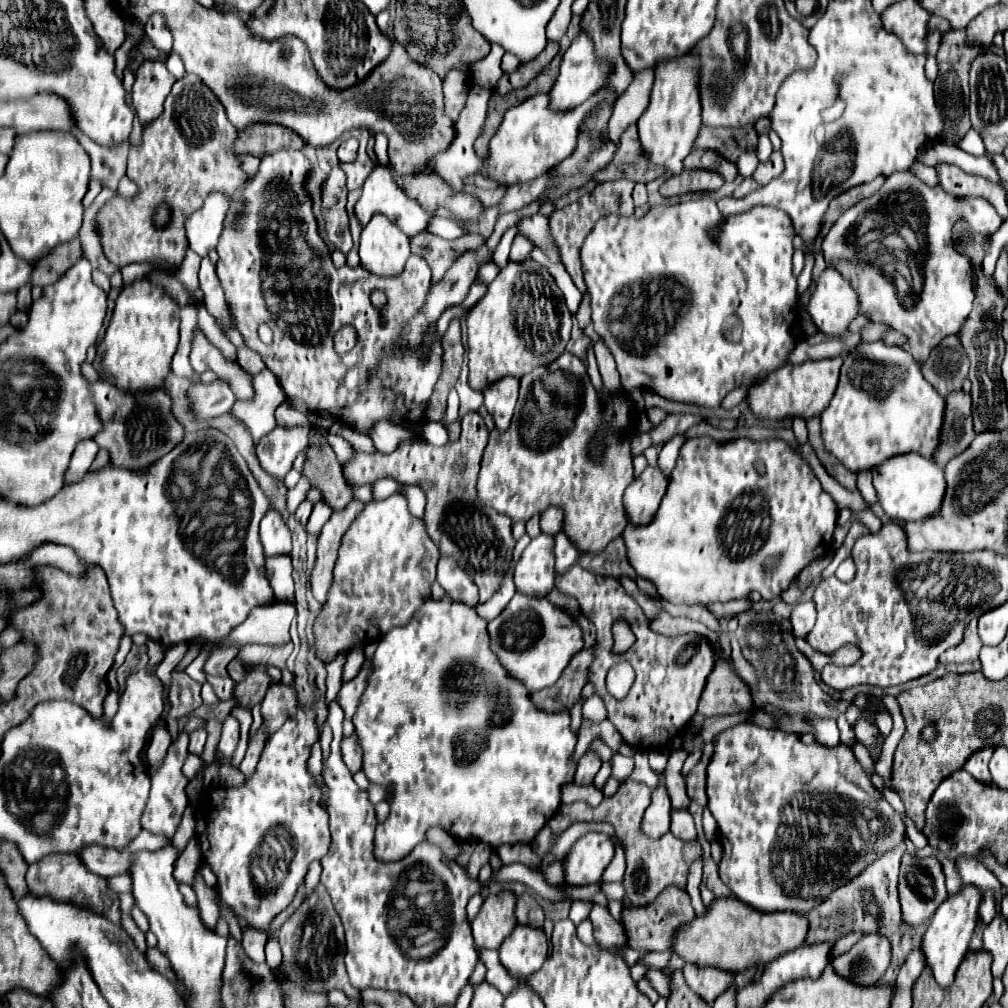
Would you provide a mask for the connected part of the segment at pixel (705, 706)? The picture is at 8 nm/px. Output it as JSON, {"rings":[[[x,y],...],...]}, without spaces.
{"rings":[[[717,659],[715,667],[707,679],[707,685],[705,685],[701,699],[705,701],[705,703],[701,703],[703,715],[721,715],[719,709],[723,709],[723,705],[737,707],[739,713],[745,713],[745,711],[749,711],[749,685],[733,671],[731,663],[725,663],[725,659]]]}

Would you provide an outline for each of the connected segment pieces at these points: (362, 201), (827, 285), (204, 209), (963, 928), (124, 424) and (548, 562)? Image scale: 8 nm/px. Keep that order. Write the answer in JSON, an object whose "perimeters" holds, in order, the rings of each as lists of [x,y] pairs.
{"perimeters":[[[[375,167],[373,173],[365,179],[365,183],[363,183],[363,195],[359,197],[359,201],[357,201],[355,209],[353,209],[353,213],[355,213],[355,217],[359,219],[359,223],[361,223],[363,227],[365,227],[365,223],[369,223],[369,219],[371,219],[375,213],[383,213],[385,217],[389,217],[389,219],[391,219],[405,235],[409,235],[409,237],[423,233],[423,231],[427,229],[429,219],[433,217],[433,213],[427,215],[415,199],[407,197],[401,189],[397,189],[397,185],[391,181],[391,169],[389,169],[389,167]]],[[[827,267],[817,279],[817,289],[811,295],[807,311],[819,331],[841,337],[847,333],[849,321],[859,315],[859,295],[837,269]]],[[[210,193],[203,206],[185,221],[189,247],[197,255],[207,257],[209,251],[217,247],[225,213],[227,213],[227,197],[223,193]]],[[[969,883],[965,887],[961,887],[959,893],[955,895],[949,895],[945,899],[945,903],[941,903],[941,907],[937,909],[937,913],[933,915],[925,935],[923,935],[923,953],[927,957],[927,965],[933,969],[933,975],[937,979],[937,983],[941,987],[949,987],[953,983],[953,977],[955,977],[955,971],[959,967],[959,963],[963,961],[967,949],[969,949],[969,941],[971,941],[971,935],[977,927],[977,919],[979,919],[979,905],[983,901],[983,891]]],[[[93,381],[89,383],[89,391],[103,425],[95,435],[95,441],[99,447],[109,451],[113,467],[139,471],[169,453],[171,447],[175,447],[183,439],[183,427],[171,415],[171,401],[165,395],[165,387],[151,393],[127,395],[115,389],[111,383]]],[[[541,533],[535,537],[521,559],[515,565],[515,587],[523,595],[547,597],[553,589],[555,579],[555,557],[553,557],[553,537]]]]}

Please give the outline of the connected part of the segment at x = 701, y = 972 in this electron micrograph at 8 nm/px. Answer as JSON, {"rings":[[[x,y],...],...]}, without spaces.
{"rings":[[[687,963],[683,975],[687,985],[709,1005],[713,1005],[713,1001],[733,985],[733,973],[715,967],[697,967],[695,963]]]}

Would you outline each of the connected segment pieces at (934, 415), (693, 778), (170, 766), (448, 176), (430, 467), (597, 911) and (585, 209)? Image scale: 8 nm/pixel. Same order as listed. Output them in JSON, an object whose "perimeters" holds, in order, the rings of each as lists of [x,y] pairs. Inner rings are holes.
{"perimeters":[[[[883,341],[859,343],[843,361],[839,385],[829,407],[821,413],[823,441],[829,453],[833,453],[843,467],[851,471],[873,469],[887,457],[897,453],[921,453],[933,459],[933,451],[941,443],[941,427],[945,415],[945,399],[937,395],[931,383],[925,381],[921,365],[911,357],[909,351],[901,347],[889,347]]],[[[707,739],[705,741],[705,747],[703,747],[703,757],[701,761],[697,763],[697,767],[693,767],[693,771],[687,775],[687,795],[691,799],[695,799],[701,807],[707,805],[707,765],[713,757],[713,739]]],[[[179,733],[173,739],[173,743],[171,743],[171,747],[163,759],[163,765],[159,767],[159,771],[155,775],[151,775],[151,793],[149,793],[149,801],[147,801],[147,807],[145,807],[143,817],[141,817],[143,829],[147,829],[151,833],[163,833],[167,837],[173,837],[173,833],[181,821],[181,815],[189,805],[189,797],[185,791],[189,785],[189,779],[181,771],[183,761],[187,757],[187,747],[189,747],[189,735]]],[[[473,85],[471,91],[469,91],[469,99],[465,103],[465,109],[461,111],[459,119],[455,121],[455,137],[451,141],[451,147],[443,153],[437,153],[433,157],[433,171],[439,173],[455,191],[461,191],[463,189],[463,179],[467,175],[477,175],[477,169],[481,167],[479,163],[479,157],[475,155],[473,144],[475,140],[483,131],[483,125],[487,121],[487,99],[491,95],[491,89],[485,89],[485,87],[479,87],[479,85]]],[[[471,411],[463,417],[463,431],[457,443],[447,443],[443,447],[429,445],[427,441],[411,445],[401,443],[389,455],[357,453],[353,461],[349,461],[343,467],[343,473],[347,471],[347,479],[355,485],[391,477],[403,485],[421,487],[427,495],[427,513],[423,519],[427,523],[429,537],[439,547],[441,555],[453,557],[459,563],[459,567],[471,573],[475,585],[479,587],[481,603],[497,591],[515,547],[515,539],[511,537],[511,519],[493,511],[493,507],[477,499],[475,483],[487,437],[489,431],[483,423],[483,417]]],[[[595,905],[589,911],[589,921],[593,923],[595,929],[595,939],[603,945],[603,947],[611,947],[611,945],[625,945],[627,937],[625,937],[625,929],[621,927],[621,923],[617,923],[609,909],[603,905]]],[[[619,179],[619,181],[607,181],[607,183],[601,183],[597,185],[591,193],[583,195],[579,201],[575,203],[569,203],[567,207],[563,209],[557,209],[549,221],[551,221],[551,233],[559,245],[559,251],[563,255],[563,265],[567,269],[567,273],[571,275],[573,283],[577,285],[579,291],[585,291],[585,281],[583,281],[583,271],[581,271],[581,257],[579,257],[579,251],[581,251],[581,243],[585,241],[585,237],[589,235],[589,231],[593,229],[593,225],[605,217],[605,215],[633,215],[633,199],[631,199],[631,191],[633,191],[635,183],[629,181],[629,179]]]]}

